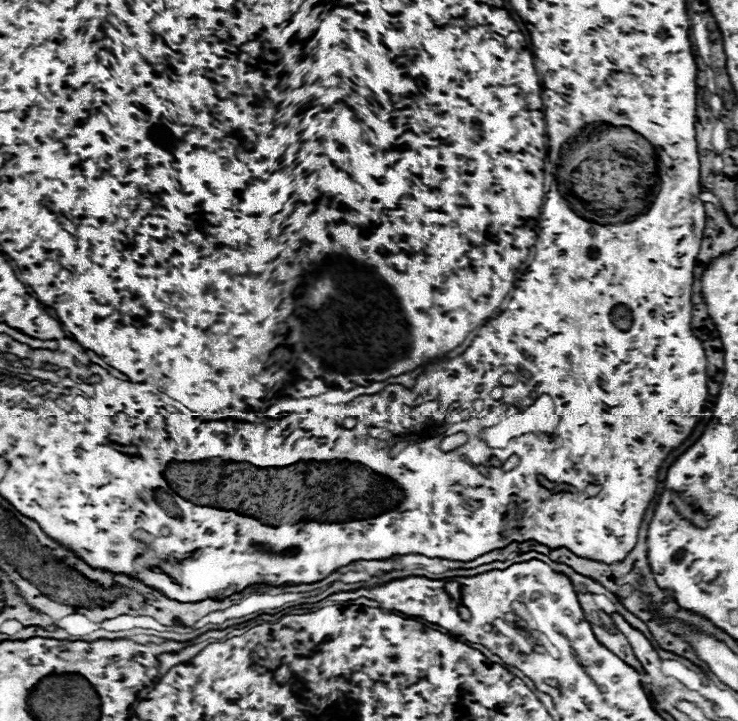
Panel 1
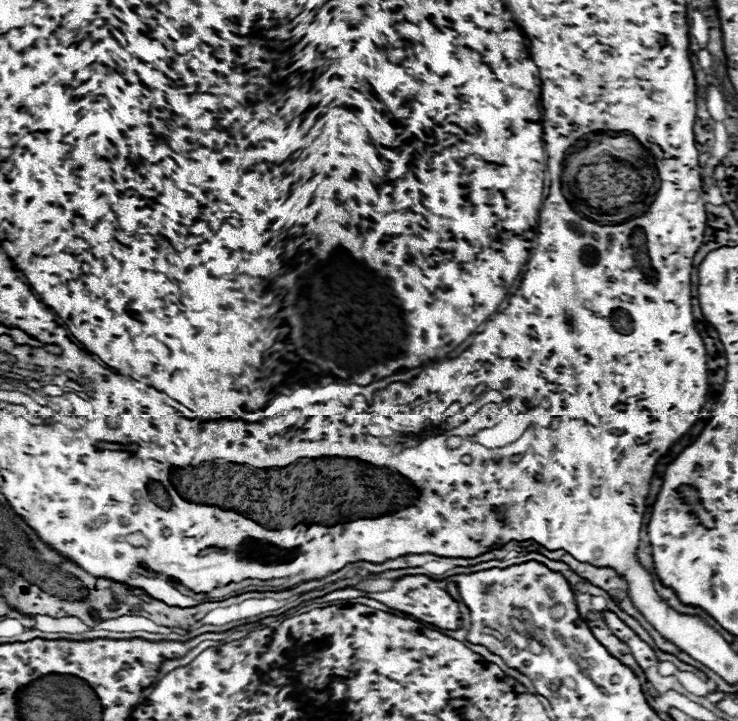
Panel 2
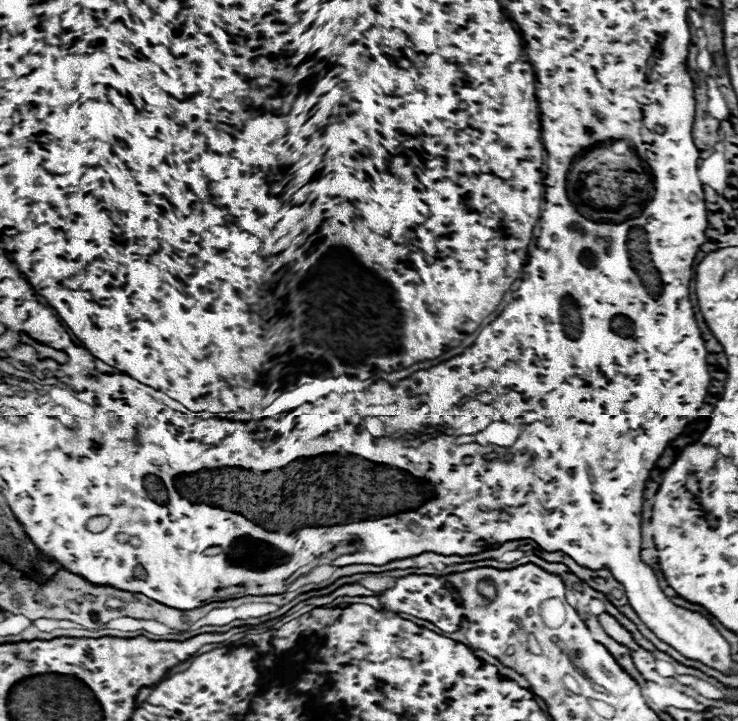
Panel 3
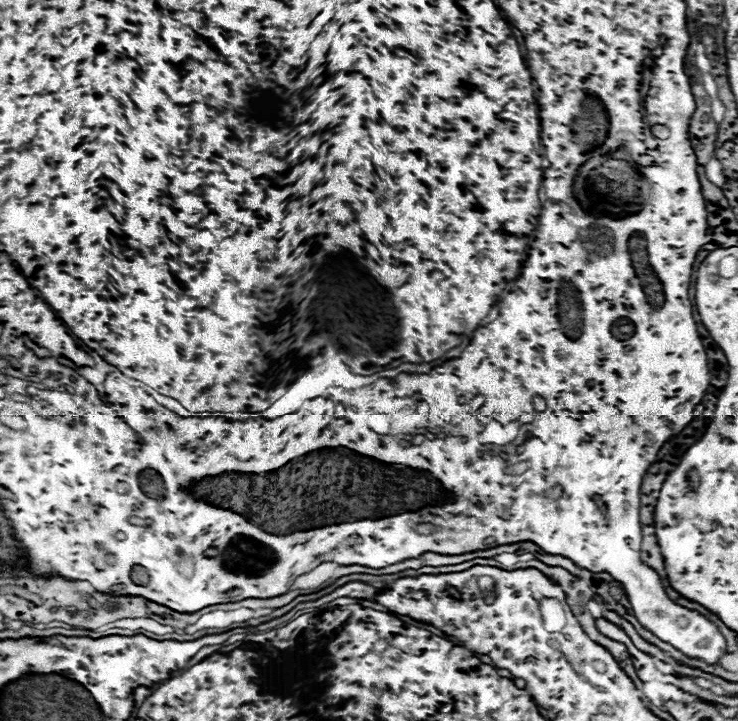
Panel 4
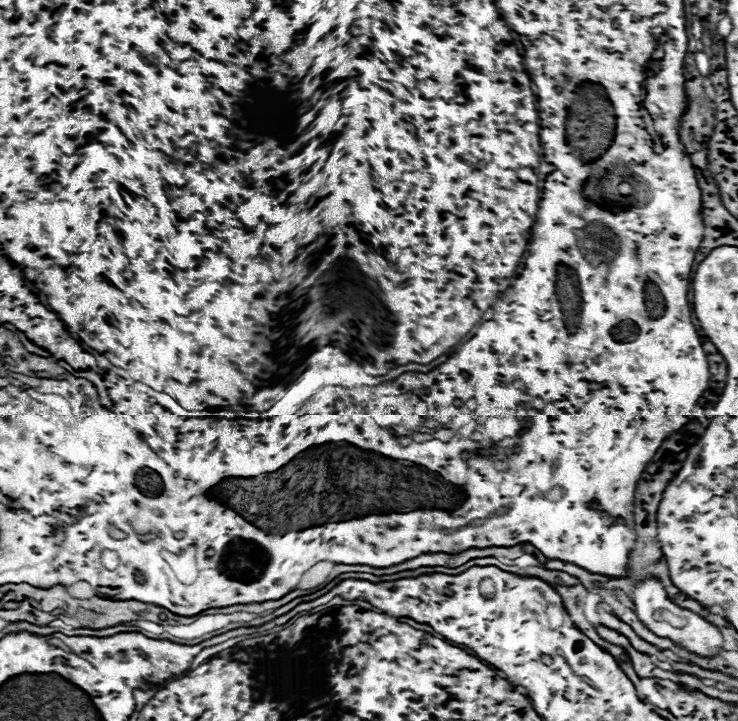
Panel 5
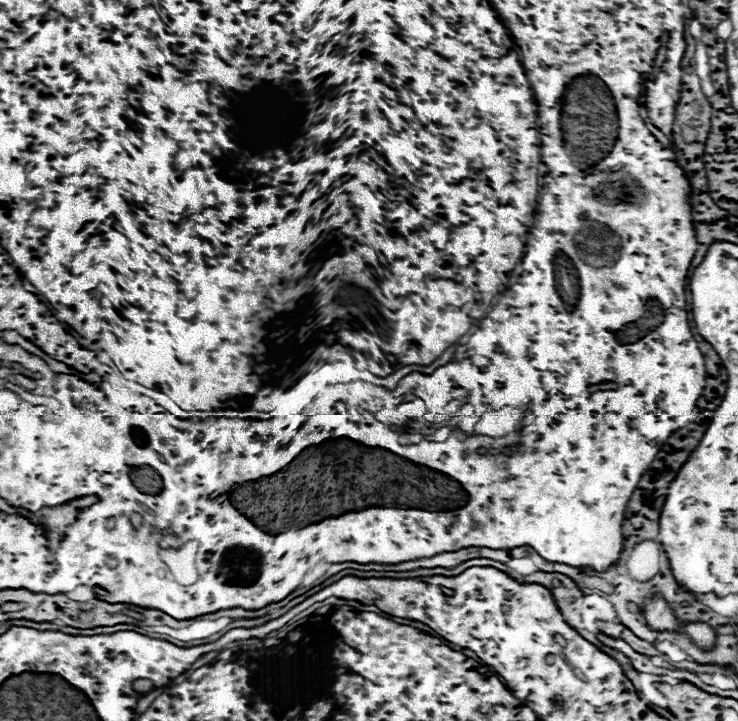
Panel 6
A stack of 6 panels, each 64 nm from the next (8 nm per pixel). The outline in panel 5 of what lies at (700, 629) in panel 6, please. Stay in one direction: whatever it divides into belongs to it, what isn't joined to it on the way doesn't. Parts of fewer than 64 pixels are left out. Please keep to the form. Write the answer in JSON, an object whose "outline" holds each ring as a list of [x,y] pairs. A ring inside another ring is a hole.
{"outline":[[[646,580],[644,584],[640,584],[634,590],[634,604],[636,604],[636,612],[638,612],[638,618],[642,620],[642,624],[646,624],[646,628],[650,628],[656,636],[670,638],[670,640],[682,644],[684,648],[690,648],[690,652],[694,652],[698,656],[714,656],[722,648],[720,630],[714,624],[706,622],[702,616],[678,608],[666,596],[666,592],[664,592],[662,584],[658,584],[658,580]]]}

